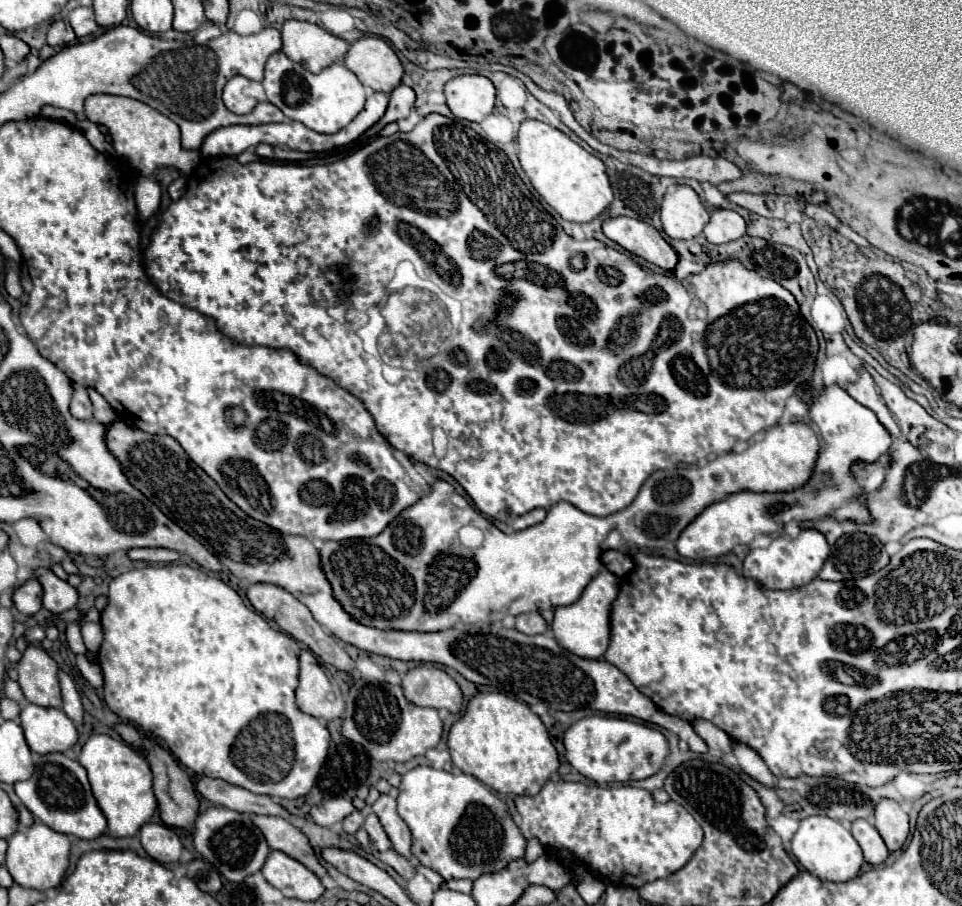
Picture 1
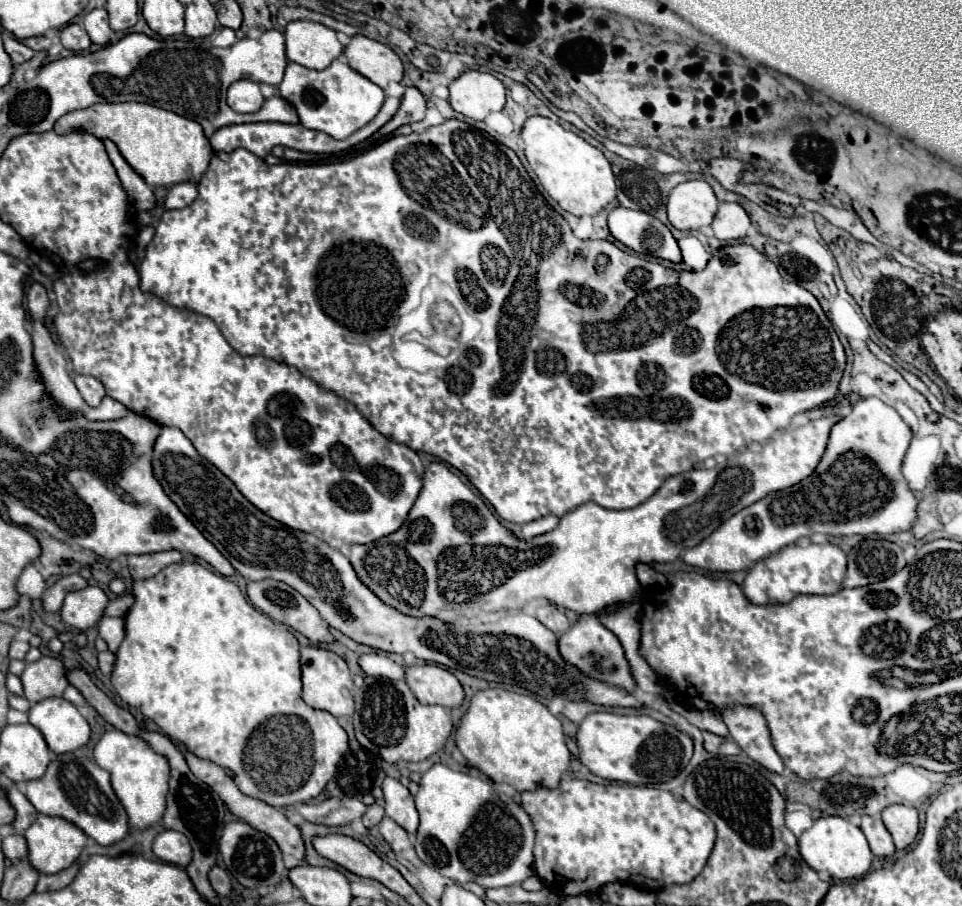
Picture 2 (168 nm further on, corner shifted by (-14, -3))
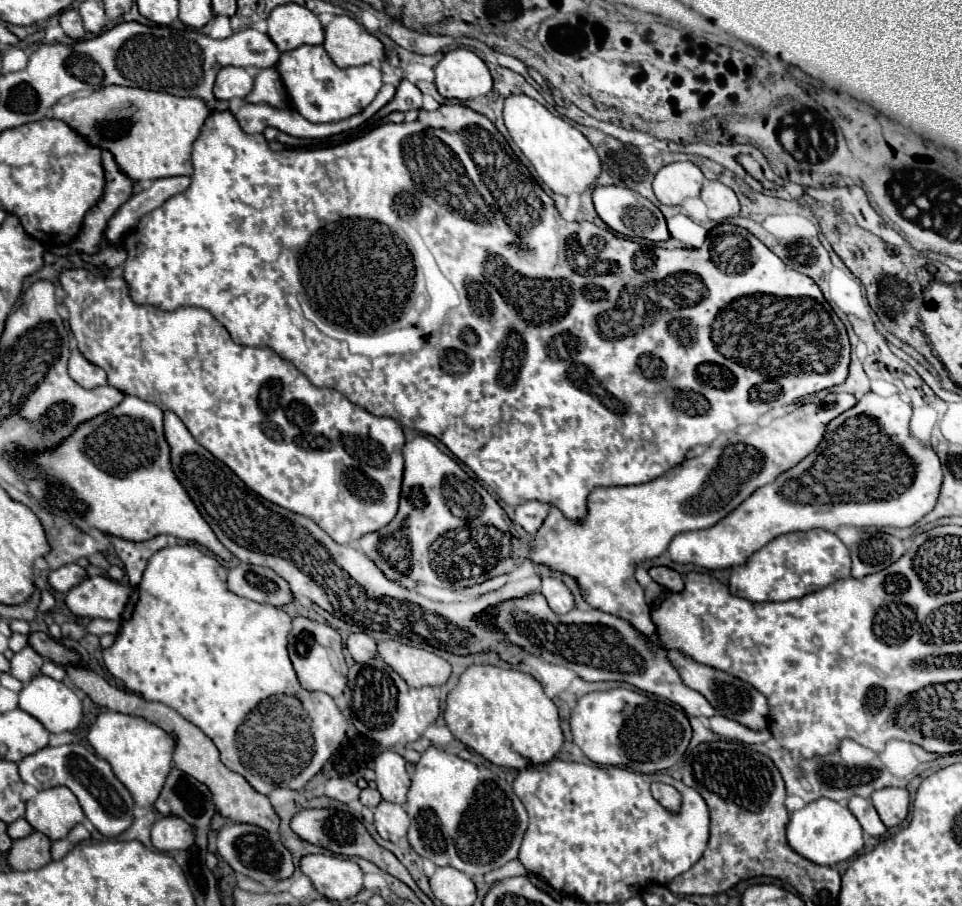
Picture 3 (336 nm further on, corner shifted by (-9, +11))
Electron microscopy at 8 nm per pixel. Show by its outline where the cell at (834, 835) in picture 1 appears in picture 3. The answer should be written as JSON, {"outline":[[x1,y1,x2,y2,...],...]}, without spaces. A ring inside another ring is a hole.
{"outline":[[827,797,808,803,800,811,794,811,786,825,786,837,790,847,804,859,816,865,830,865,830,867,834,867,840,861,848,861,852,855,856,855,864,847,862,839,864,833,858,819,850,813,848,801,849,799,830,801]]}

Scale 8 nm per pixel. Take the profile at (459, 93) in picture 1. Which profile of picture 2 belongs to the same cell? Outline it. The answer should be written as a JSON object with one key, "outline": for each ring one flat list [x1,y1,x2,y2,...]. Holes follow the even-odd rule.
{"outline":[[469,69,449,85,449,103,457,113,475,121,483,121,491,111,501,111,505,107,505,87,491,73]]}

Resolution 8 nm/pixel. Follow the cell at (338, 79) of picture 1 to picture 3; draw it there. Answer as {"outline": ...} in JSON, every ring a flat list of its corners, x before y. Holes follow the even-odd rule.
{"outline":[[302,45,298,49,282,53,276,71,280,73,286,93,296,111,312,123,336,123,360,113,374,101,376,93,382,87,382,73,376,65,340,69,322,45]]}

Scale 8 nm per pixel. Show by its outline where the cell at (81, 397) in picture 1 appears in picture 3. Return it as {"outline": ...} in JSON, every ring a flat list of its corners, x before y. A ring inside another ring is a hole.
{"outline":[[72,351,72,355,70,355,68,373,84,389,106,385,106,373,104,373,104,369,100,369,98,365,86,361,78,351]]}

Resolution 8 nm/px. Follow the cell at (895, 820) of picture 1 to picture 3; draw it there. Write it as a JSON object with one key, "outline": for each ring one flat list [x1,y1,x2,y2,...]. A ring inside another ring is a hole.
{"outline":[[886,787,872,793,872,803,886,827,898,827,908,815,910,795,906,789]]}

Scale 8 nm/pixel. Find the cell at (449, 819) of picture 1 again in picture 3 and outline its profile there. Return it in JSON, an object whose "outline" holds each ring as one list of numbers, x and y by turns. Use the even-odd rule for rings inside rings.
{"outline":[[436,747,426,749,422,753,422,759,416,763,416,771,412,777,412,785,404,809,410,817,408,841,412,849,420,857,426,857,440,867,450,865,468,875,484,875,492,869,504,867,512,859,518,859,518,849,528,829,528,813,522,801,512,791,510,783,494,775,484,765,464,761]]}

